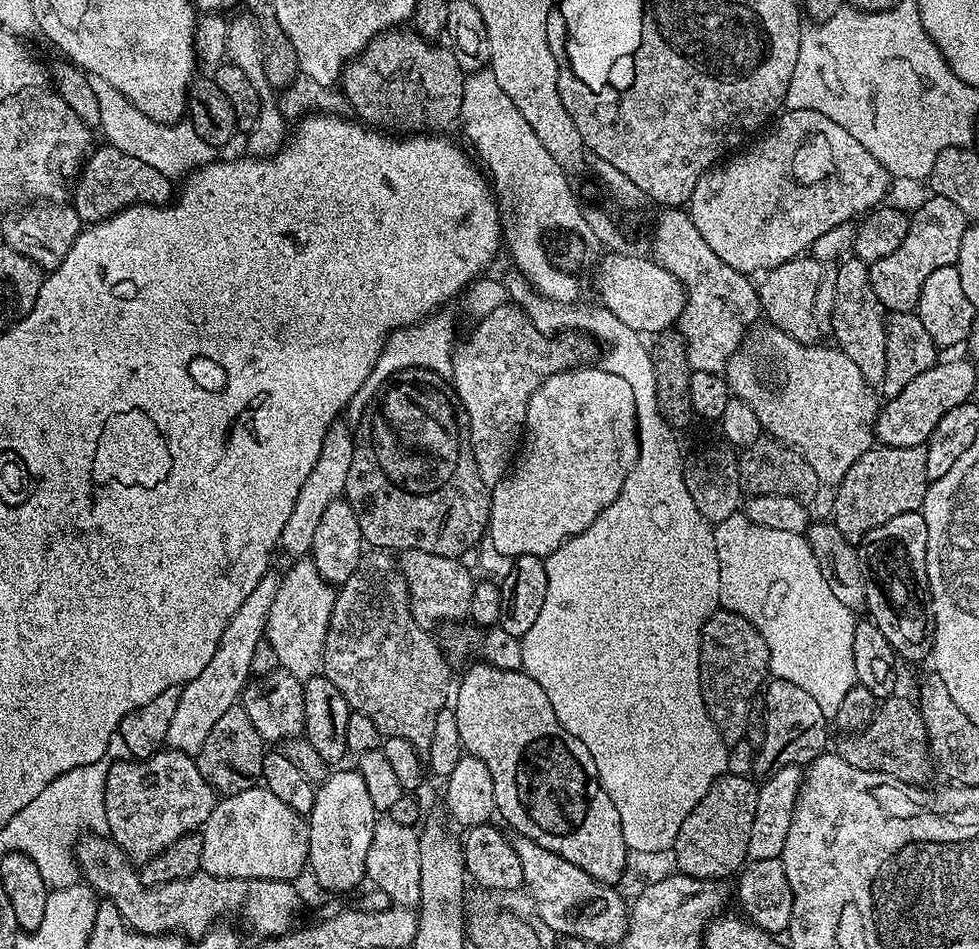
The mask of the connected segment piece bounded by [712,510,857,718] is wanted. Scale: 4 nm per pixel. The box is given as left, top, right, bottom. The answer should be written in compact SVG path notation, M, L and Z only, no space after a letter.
M740 510L718 522L712 533L718 550L720 608L742 614L742 618L746 618L746 622L753 624L762 638L766 638L766 646L770 650L768 671L775 679L802 686L802 690L818 702L822 714L834 718L846 694L850 694L857 684L854 670L854 626L857 617L842 606L830 586L826 586L826 578L822 578L822 570L818 570L818 561L814 559L814 550L810 550L807 535L756 525Z

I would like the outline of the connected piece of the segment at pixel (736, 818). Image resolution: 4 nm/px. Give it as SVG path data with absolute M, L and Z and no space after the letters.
M722 775L713 782L698 806L686 814L682 830L678 830L678 838L671 851L676 852L676 864L680 867L677 869L683 875L705 882L720 882L723 876L735 877L745 867L758 788L746 777L732 775Z

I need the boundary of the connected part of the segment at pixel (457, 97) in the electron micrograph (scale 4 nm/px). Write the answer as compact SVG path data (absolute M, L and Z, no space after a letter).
M393 30L383 32L360 51L352 63L344 67L344 73L338 81L350 109L361 121L372 122L388 130L400 127L400 130L440 130L448 123L459 121L462 110L462 90L466 74L458 66L458 58L454 58L451 47L439 48L439 43L425 40L415 30Z

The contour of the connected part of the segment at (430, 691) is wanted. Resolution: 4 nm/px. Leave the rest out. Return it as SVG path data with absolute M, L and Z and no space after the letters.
M388 550L365 551L361 555L354 574L350 574L350 578L346 578L346 582L339 585L336 601L334 602L334 610L330 614L330 626L326 630L322 674L326 678L330 678L330 682L334 682L334 686L338 686L338 690L342 690L342 698L346 698L351 711L366 714L366 718L374 721L374 726L378 726L381 737L401 736L402 738L406 738L406 742L414 742L414 746L422 754L427 754L430 750L430 741L434 735L434 725L438 719L438 714L449 703L450 689L454 684L454 676L452 680L452 672L448 669L449 659L445 656L441 645L437 641L436 644L432 641L432 635L433 633L429 629L418 626L418 622L414 622L412 607L408 604L406 578L402 578L397 557Z

